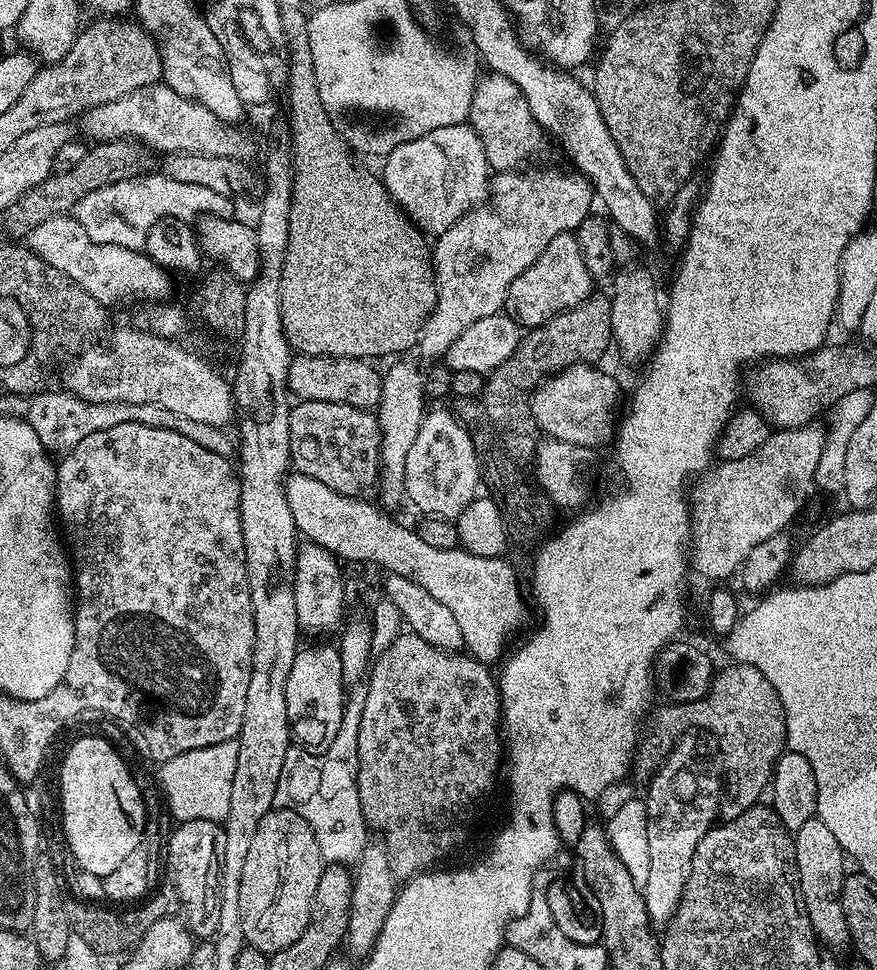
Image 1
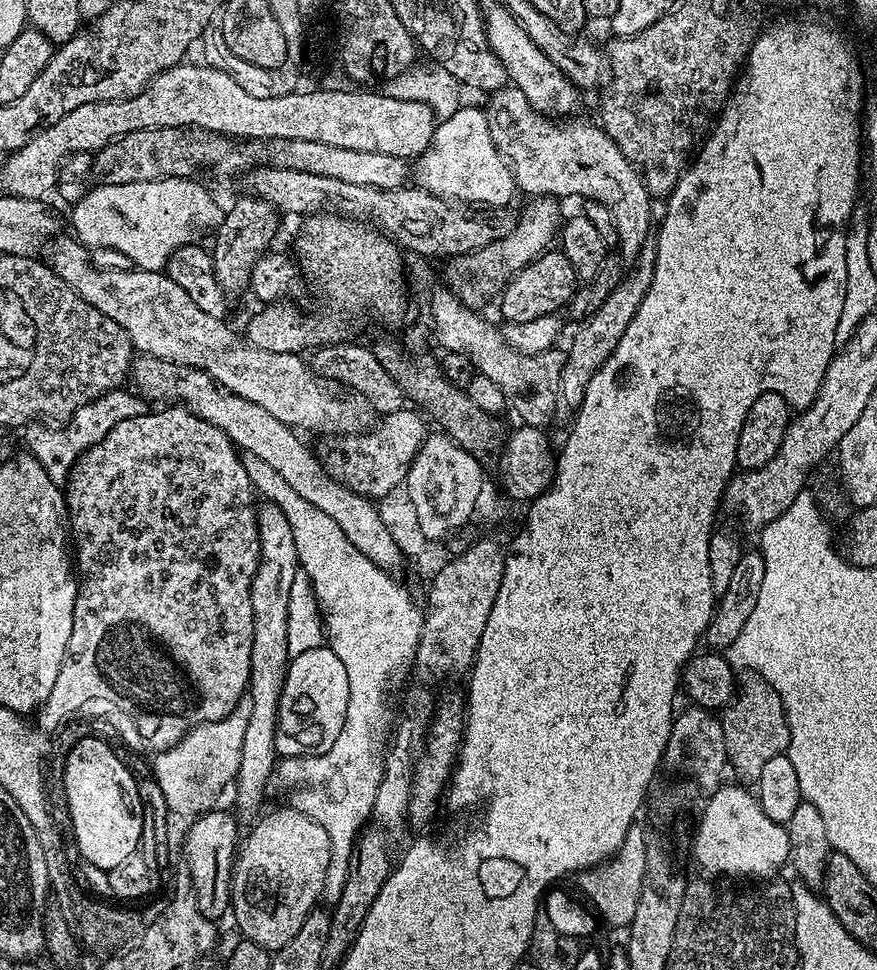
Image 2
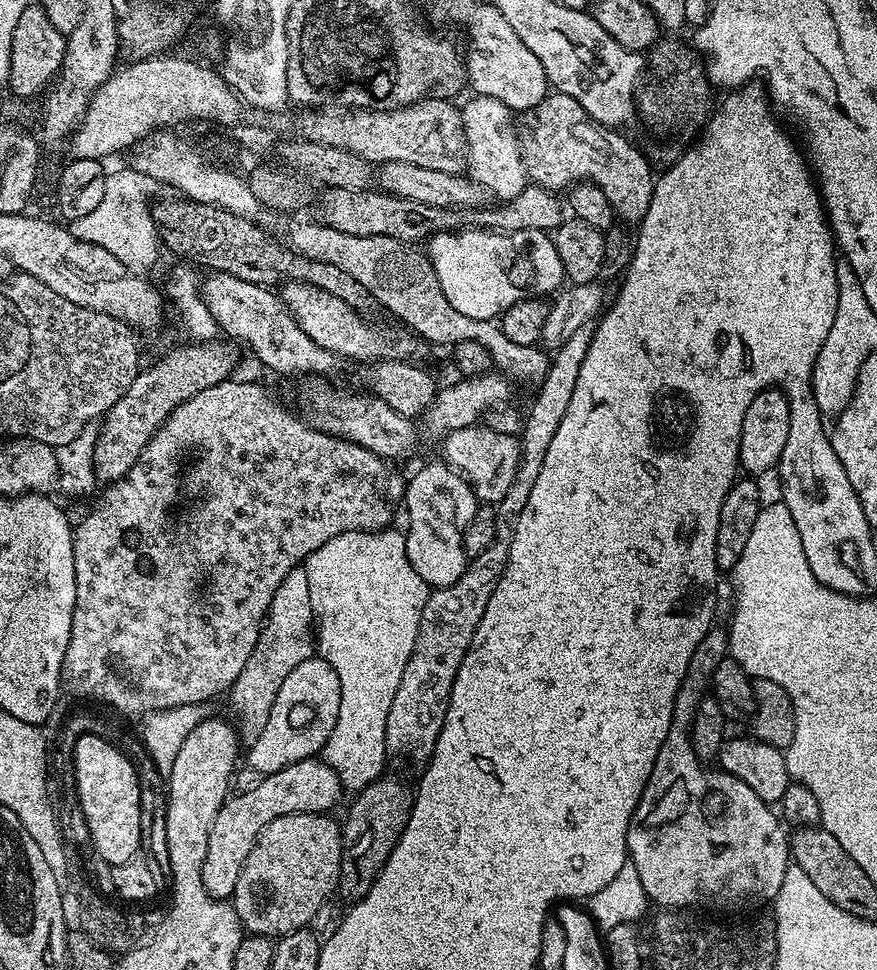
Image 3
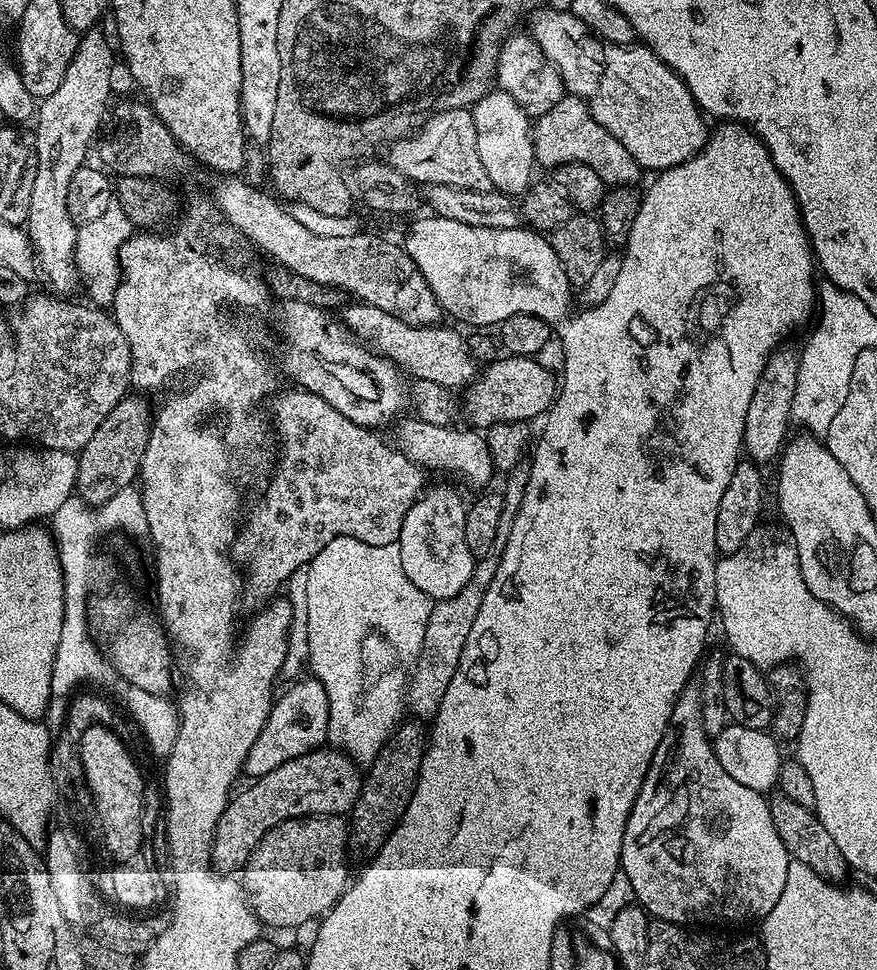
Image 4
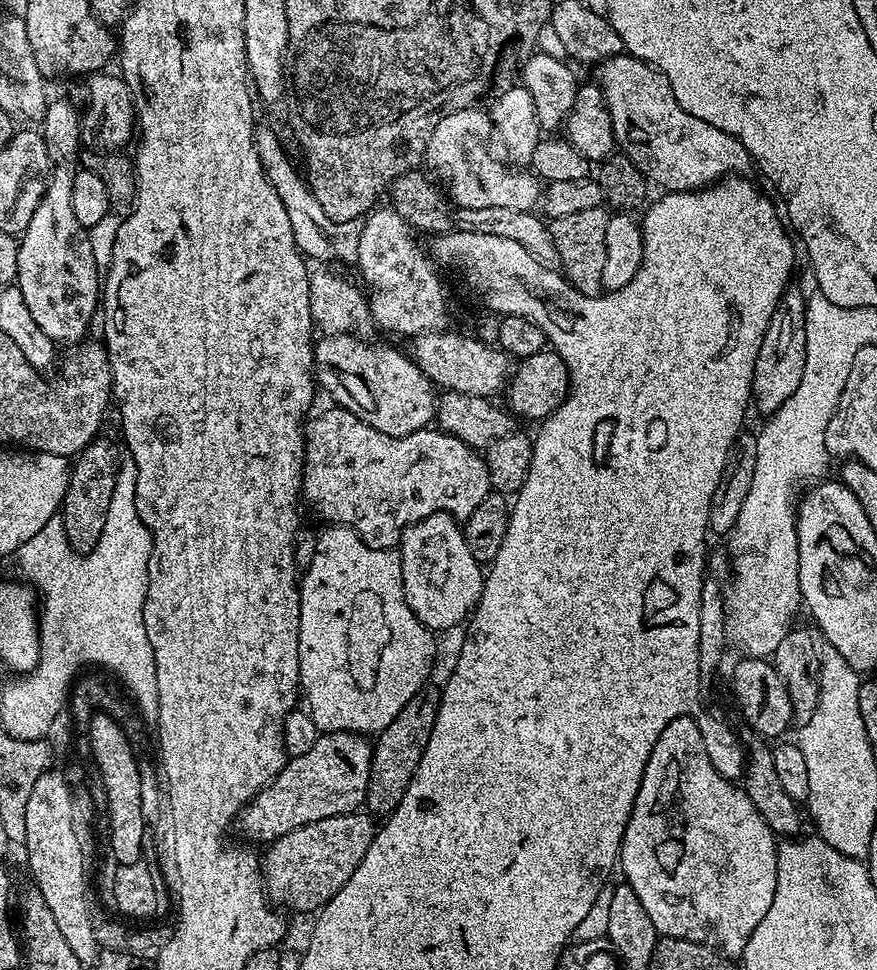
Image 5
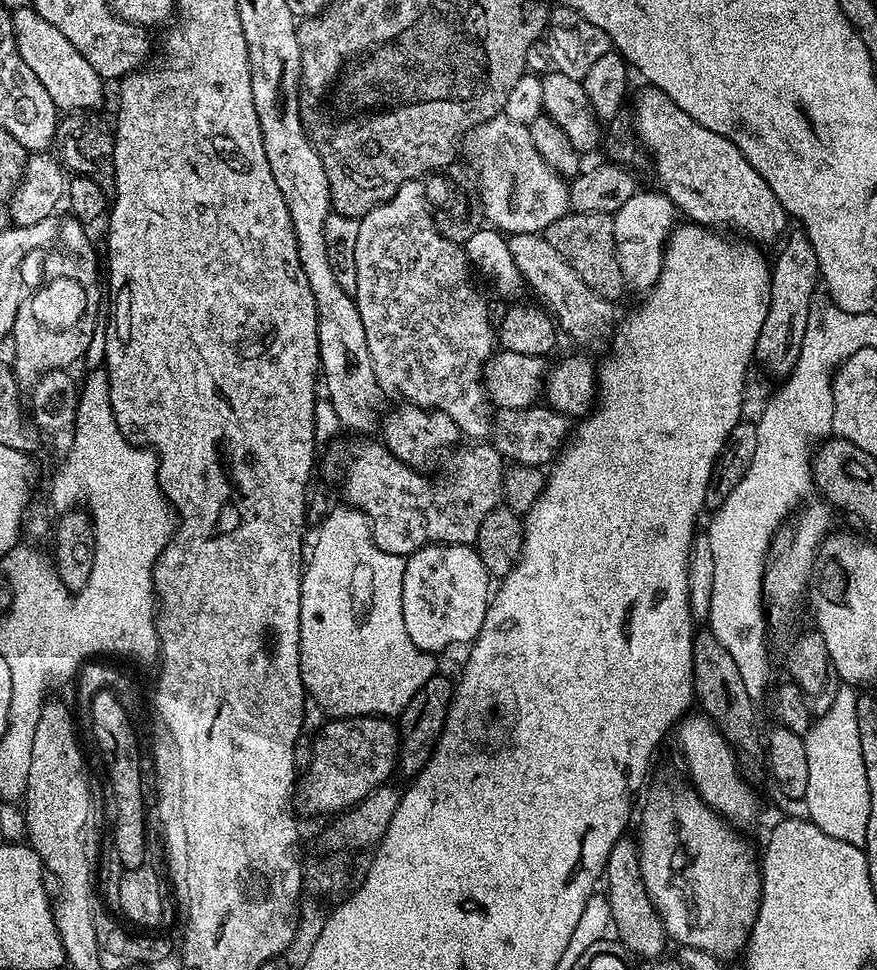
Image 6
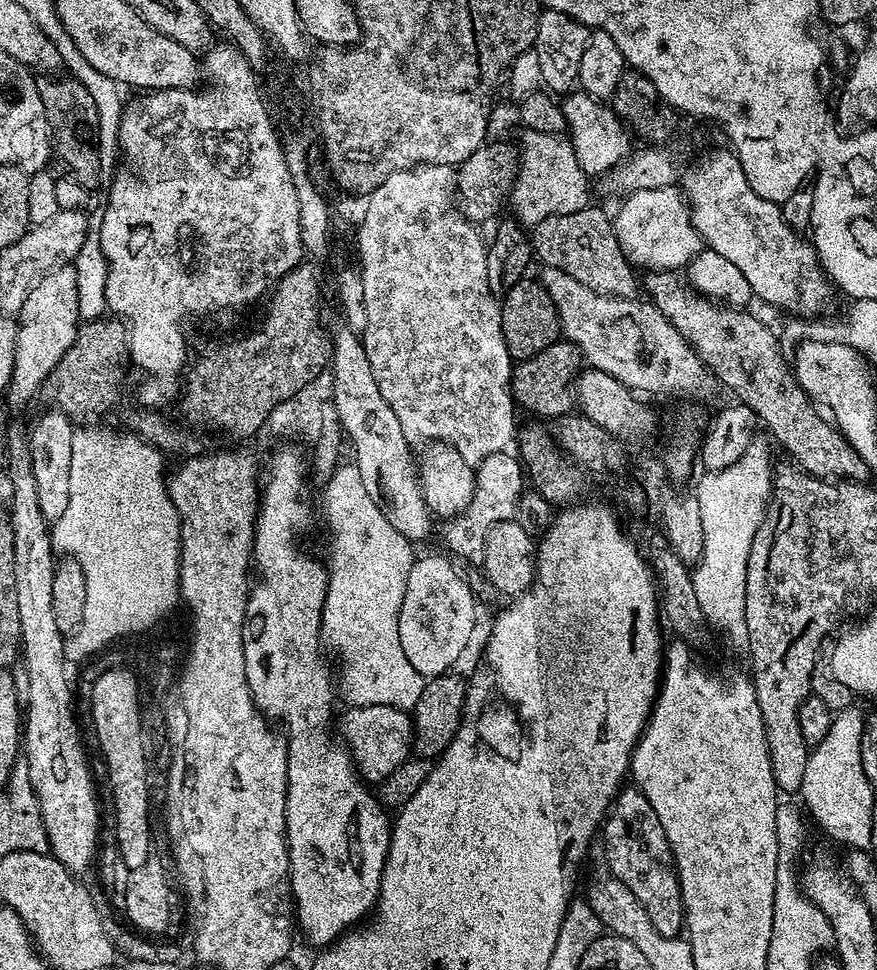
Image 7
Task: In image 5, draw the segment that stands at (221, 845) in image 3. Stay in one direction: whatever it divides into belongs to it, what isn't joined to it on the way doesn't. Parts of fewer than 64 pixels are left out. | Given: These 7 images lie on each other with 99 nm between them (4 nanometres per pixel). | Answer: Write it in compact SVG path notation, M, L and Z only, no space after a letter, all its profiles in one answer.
M329 732L317 735L310 750L306 750L301 756L292 756L285 763L283 770L270 783L264 785L249 804L241 808L238 825L240 824L241 834L245 836L243 839L271 842L298 826L322 822L322 818L345 816L347 812L357 811L368 798L373 749L368 740L367 735L359 732Z

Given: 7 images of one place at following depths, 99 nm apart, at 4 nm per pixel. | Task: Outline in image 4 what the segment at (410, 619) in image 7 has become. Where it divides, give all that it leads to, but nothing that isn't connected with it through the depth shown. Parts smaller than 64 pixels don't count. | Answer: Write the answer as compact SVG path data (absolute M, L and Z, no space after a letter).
M431 488L406 510L398 543L406 578L435 602L454 598L470 581L474 557L466 546L466 500L452 488Z

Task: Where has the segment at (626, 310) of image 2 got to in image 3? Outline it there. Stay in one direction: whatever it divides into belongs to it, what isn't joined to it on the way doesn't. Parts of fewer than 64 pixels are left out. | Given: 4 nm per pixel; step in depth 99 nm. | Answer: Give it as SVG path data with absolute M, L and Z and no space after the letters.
M586 323L583 326L578 326L568 340L562 346L553 351L551 355L547 370L544 377L541 379L542 386L535 398L530 410L527 409L524 421L524 429L520 435L520 460L519 466L515 470L514 482L511 483L510 490L507 494L495 505L495 520L506 520L506 522L513 522L516 526L517 522L512 520L514 516L519 517L522 514L523 507L526 506L526 501L530 498L531 488L534 487L535 479L538 478L538 473L545 462L546 452L549 449L550 441L554 438L554 433L558 430L558 425L562 422L562 415L566 412L566 407L570 404L570 397L574 392L574 385L578 380L578 370L581 369L582 360L585 358L586 351L588 351L590 342L593 340L595 332L595 325L593 323Z

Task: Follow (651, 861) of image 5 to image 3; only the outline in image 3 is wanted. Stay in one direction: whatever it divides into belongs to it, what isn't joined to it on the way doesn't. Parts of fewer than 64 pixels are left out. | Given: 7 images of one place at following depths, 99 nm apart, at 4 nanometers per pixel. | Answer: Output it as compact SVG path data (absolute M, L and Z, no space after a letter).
M720 626L713 627L712 631L707 632L702 638L702 642L698 642L698 646L694 649L694 658L690 658L688 673L682 678L682 686L678 686L678 694L674 698L672 725L666 734L666 742L662 742L662 750L658 750L658 758L654 762L654 770L646 782L644 793L634 810L632 821L628 827L629 861L638 870L638 878L642 878L642 886L646 890L649 901L653 905L661 904L659 907L664 910L696 910L692 909L696 907L744 908L747 904L760 904L763 900L768 900L768 902L775 901L778 890L782 886L782 878L786 878L786 870L790 863L790 836L787 831L784 833L785 825L782 823L781 817L775 811L772 813L771 810L773 809L770 807L770 804L763 801L746 782L730 775L728 772L717 770L715 767L713 767L714 769L703 768L700 765L703 764L702 757L696 753L692 745L690 733L696 708L709 695L714 670L718 670L718 666L728 655L728 632L725 629L720 629Z

